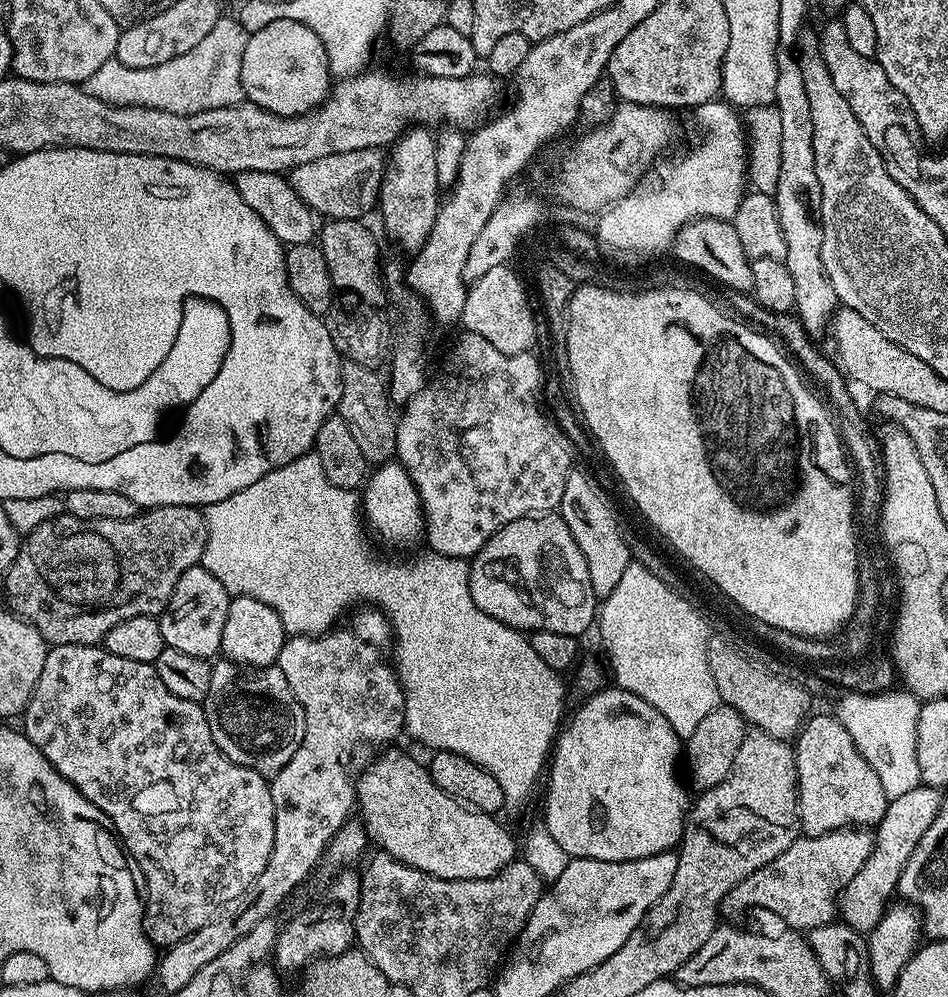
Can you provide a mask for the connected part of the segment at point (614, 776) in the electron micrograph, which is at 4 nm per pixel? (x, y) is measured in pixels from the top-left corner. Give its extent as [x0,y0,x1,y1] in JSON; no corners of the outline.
[543,686,686,862]

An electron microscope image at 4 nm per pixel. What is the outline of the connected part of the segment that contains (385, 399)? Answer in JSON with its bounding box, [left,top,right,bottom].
[337,360,397,465]

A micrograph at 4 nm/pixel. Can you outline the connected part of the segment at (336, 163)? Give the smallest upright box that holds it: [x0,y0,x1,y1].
[286,148,385,220]

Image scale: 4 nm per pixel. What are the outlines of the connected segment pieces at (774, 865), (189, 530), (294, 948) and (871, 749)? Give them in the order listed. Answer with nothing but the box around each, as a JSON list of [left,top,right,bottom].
[[727,826,873,930],[2,506,207,645],[274,870,360,973],[834,690,921,800]]

